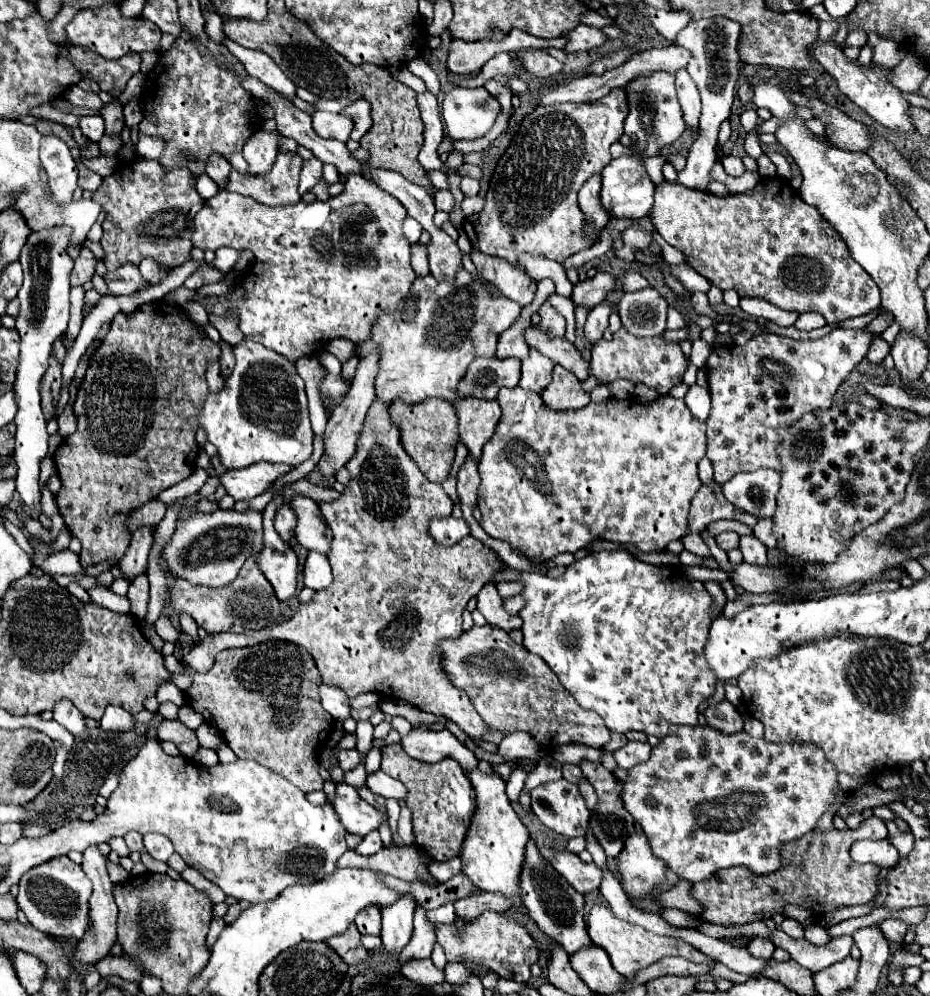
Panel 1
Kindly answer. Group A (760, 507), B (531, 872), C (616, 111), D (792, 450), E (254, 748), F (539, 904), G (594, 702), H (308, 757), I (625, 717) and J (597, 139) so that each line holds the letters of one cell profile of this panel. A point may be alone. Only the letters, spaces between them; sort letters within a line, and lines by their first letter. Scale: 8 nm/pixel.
A
B F
C J
D
E H
G I

